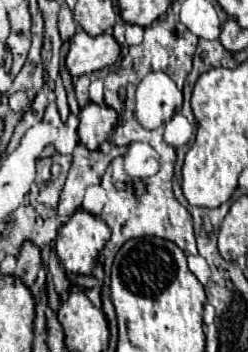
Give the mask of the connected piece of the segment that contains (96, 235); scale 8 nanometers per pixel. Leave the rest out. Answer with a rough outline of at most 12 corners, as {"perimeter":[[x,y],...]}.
{"perimeter":[[77,210],[55,240],[61,266],[91,274],[111,230]]}

